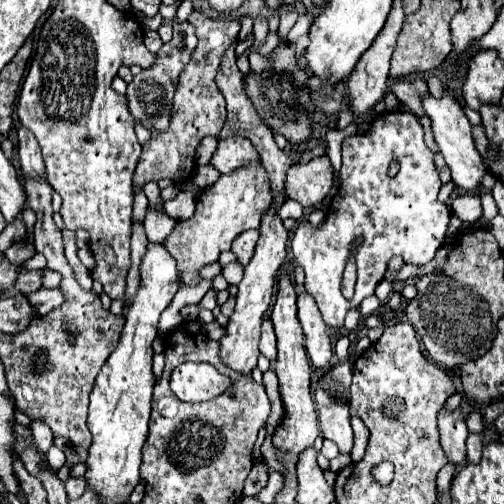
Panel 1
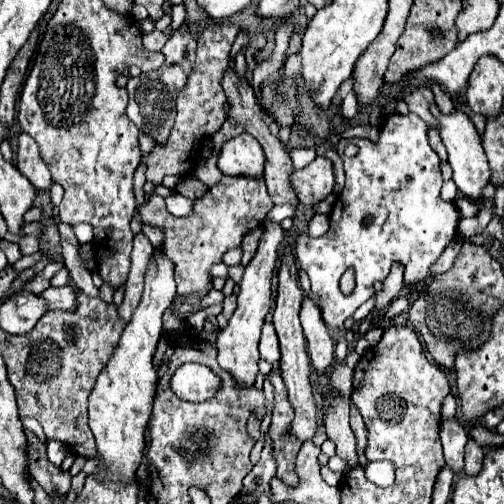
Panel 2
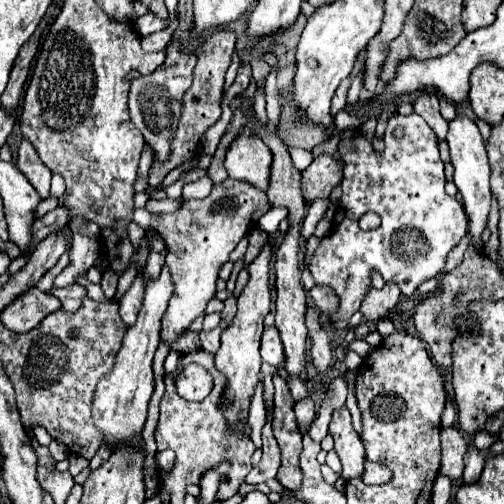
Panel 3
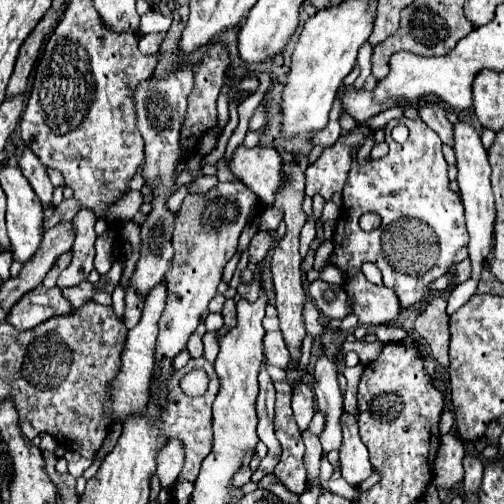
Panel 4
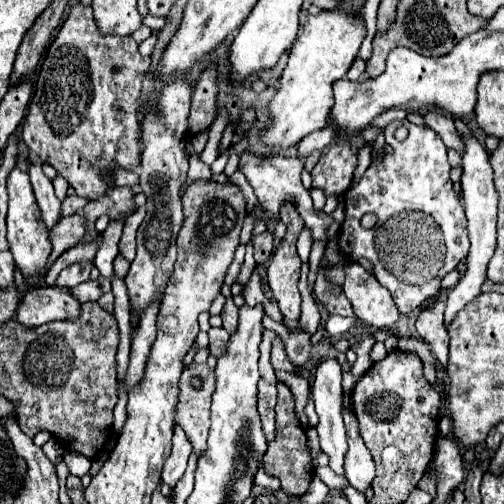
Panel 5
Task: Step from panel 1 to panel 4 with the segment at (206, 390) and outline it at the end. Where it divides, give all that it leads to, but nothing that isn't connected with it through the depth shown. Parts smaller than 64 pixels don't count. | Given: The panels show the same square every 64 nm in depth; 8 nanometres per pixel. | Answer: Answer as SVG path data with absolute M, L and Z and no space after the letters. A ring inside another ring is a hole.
M194 370L188 376L184 376L184 380L182 380L180 386L182 386L182 390L188 396L200 396L208 388L208 376L206 376L204 370Z

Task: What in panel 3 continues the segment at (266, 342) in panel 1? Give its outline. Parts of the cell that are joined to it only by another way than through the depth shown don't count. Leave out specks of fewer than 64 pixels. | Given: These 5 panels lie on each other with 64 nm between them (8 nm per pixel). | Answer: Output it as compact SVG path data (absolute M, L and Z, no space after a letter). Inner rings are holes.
M274 326L264 328L260 354L262 354L262 360L272 364L272 366L282 366L284 364L284 348L280 344L280 332L276 332Z

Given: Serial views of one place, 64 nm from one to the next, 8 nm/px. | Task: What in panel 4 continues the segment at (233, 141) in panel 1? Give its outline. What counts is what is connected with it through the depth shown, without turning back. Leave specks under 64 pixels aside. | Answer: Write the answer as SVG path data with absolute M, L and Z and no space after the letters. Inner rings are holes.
M238 146L230 170L240 176L264 206L274 206L276 192L284 186L284 160L278 150Z

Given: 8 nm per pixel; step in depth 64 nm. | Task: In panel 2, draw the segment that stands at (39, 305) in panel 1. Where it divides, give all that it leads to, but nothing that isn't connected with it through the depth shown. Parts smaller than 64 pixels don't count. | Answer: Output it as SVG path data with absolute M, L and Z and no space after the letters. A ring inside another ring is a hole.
M50 286L44 294L40 294L48 300L50 304L50 310L68 310L68 312L74 312L76 310L76 290L72 286L62 286L62 288L54 288Z

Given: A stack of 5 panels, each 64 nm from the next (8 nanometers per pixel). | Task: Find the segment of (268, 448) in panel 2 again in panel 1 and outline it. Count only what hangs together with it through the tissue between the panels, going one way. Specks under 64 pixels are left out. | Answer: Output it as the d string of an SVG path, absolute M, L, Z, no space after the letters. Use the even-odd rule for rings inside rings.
M264 462L254 464L252 472L246 478L246 486L244 486L244 494L246 496L256 496L260 494L260 490L268 484L268 466Z

